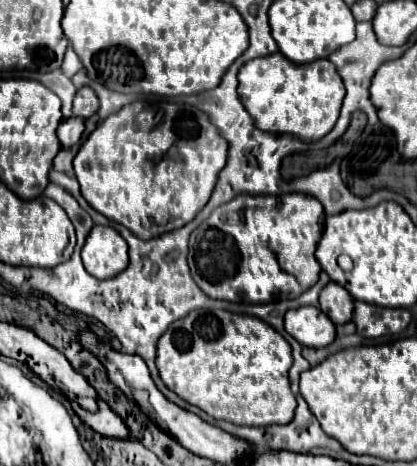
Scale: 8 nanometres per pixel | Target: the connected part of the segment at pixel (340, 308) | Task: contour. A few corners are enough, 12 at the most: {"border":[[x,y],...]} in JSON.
{"border":[[337,282],[321,292],[321,310],[333,324],[353,318],[353,298]]}

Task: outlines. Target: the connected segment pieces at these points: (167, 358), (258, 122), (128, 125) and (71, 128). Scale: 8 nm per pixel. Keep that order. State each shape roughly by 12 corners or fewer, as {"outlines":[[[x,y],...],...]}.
{"outlines":[[[193,310],[157,342],[165,386],[239,426],[293,420],[291,346]],[[281,52],[239,70],[259,130],[317,142],[339,118],[333,62]],[[133,102],[83,142],[83,198],[151,240],[227,164],[205,112]],[[73,116],[57,130],[61,146],[71,148],[83,136],[85,124]]]}

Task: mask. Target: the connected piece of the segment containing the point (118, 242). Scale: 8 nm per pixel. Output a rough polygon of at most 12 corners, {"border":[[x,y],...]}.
{"border":[[93,226],[81,250],[87,272],[107,280],[129,264],[127,242]]}

